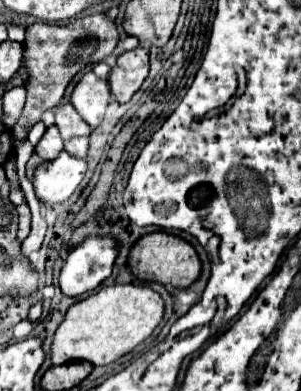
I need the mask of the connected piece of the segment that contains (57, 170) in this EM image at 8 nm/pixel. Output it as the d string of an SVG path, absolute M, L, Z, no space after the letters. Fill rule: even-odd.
M62 152L56 160L44 162L34 172L34 190L42 202L58 204L72 196L72 192L82 182L88 168L86 158L74 158Z

